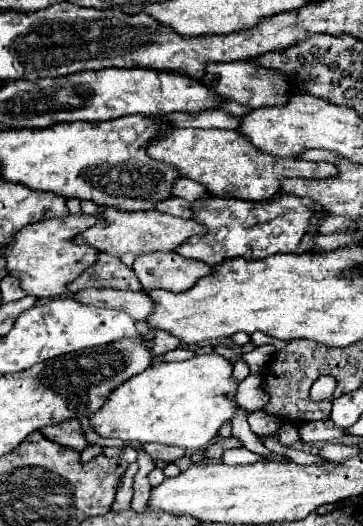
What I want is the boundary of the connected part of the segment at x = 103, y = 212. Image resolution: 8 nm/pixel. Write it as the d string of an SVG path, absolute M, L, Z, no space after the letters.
M101 206L97 216L103 218L103 222L87 228L83 234L77 234L73 242L77 244L89 244L95 250L109 252L115 256L121 256L125 252L131 252L135 256L155 252L155 250L175 250L179 244L183 244L187 238L195 234L205 234L205 228L195 222L193 218L177 218L159 210L145 210L145 212L125 212L113 206Z

